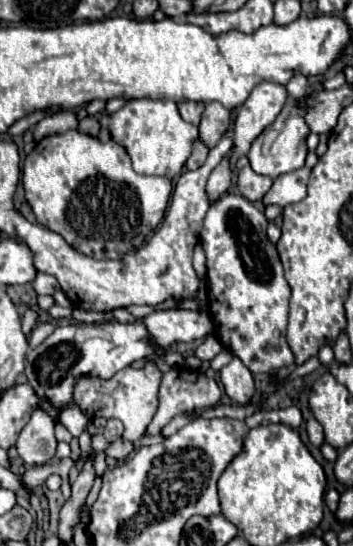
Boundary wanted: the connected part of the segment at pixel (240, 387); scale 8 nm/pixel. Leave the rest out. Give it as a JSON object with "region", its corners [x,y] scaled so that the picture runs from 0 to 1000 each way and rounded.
{"region":[[[663,654],[663,661],[652,661],[629,679],[623,679],[623,694],[629,705],[640,712],[640,723],[674,738],[674,742],[697,742],[714,727],[720,727],[720,694],[714,683],[703,679],[703,672]]]}

